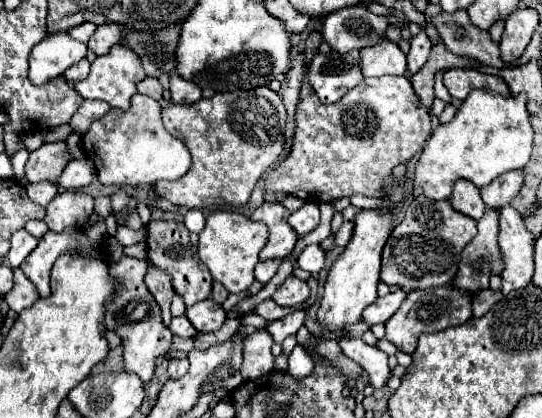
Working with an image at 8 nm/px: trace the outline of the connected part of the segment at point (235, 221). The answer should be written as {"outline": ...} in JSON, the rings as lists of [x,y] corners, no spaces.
{"outline":[[[217,210],[207,216],[205,230],[199,234],[199,258],[209,268],[213,280],[221,282],[227,292],[237,294],[247,290],[255,276],[253,268],[259,262],[259,252],[267,244],[269,228],[263,222],[253,222],[247,216],[231,210]]]}

